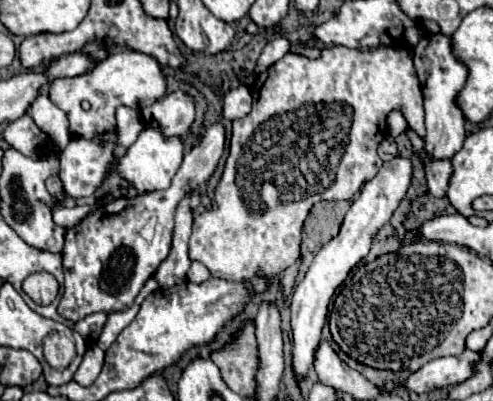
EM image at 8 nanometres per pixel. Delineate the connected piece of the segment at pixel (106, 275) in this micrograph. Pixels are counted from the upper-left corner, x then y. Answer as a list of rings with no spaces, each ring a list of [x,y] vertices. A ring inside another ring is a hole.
[[[222,122],[212,124],[202,142],[192,148],[176,172],[172,186],[160,192],[148,192],[134,198],[118,198],[84,218],[74,230],[66,232],[64,256],[64,294],[58,312],[72,322],[78,322],[94,312],[116,312],[128,308],[138,296],[144,282],[156,272],[162,260],[170,254],[174,210],[186,192],[204,184],[216,170],[226,148],[226,128]]]

